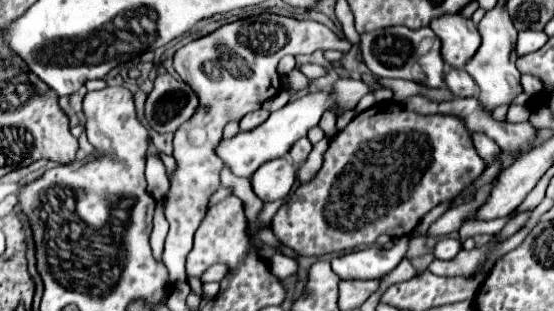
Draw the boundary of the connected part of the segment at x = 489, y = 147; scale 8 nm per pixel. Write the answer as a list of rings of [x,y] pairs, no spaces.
[[[473,134],[473,146],[477,154],[485,160],[485,168],[489,168],[495,162],[495,156],[501,152],[501,148],[485,134]]]

